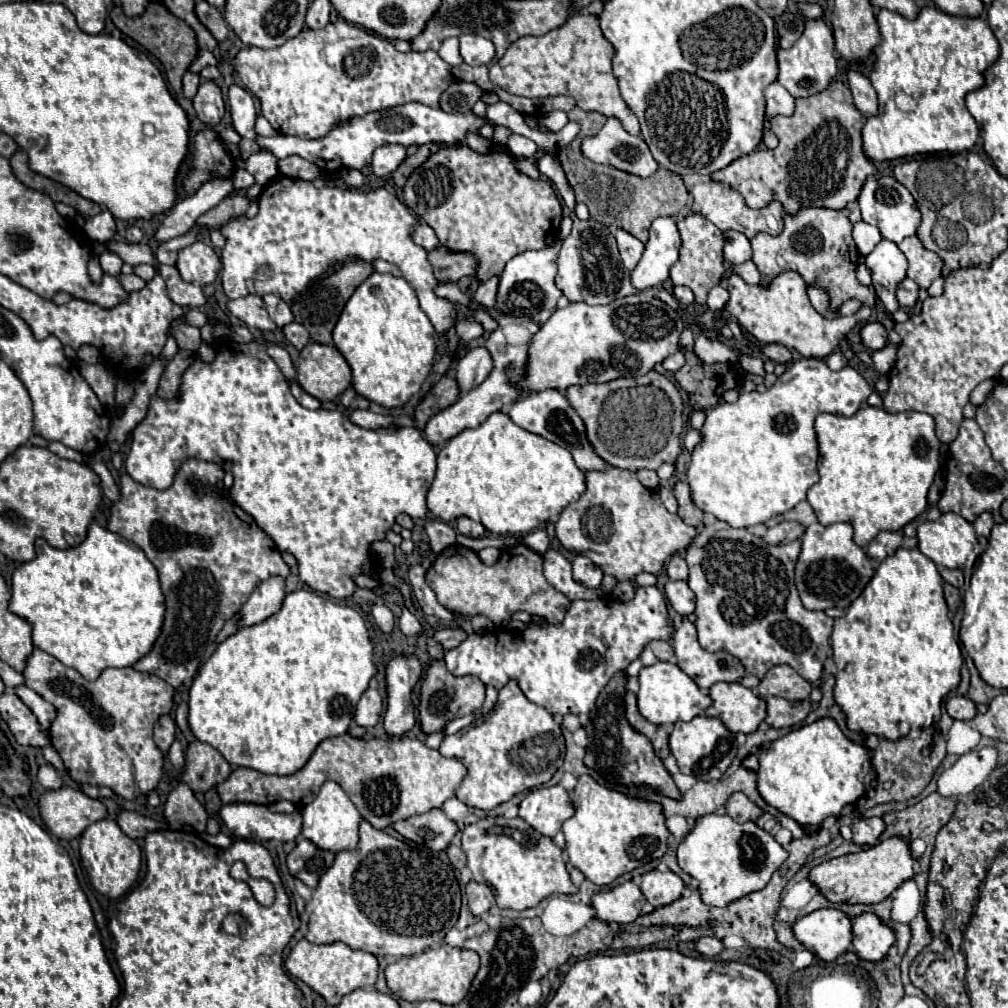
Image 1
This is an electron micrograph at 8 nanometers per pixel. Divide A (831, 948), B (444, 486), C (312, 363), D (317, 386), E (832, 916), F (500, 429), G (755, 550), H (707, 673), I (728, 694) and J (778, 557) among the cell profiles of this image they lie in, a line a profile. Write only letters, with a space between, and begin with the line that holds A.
A E
B F
C D
G J
H
I

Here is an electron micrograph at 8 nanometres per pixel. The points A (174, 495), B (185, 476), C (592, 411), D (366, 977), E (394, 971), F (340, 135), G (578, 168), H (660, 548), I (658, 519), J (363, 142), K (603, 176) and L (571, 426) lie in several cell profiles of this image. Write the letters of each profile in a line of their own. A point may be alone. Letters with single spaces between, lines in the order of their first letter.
A B
C
D
E
F J
G K
H I
L

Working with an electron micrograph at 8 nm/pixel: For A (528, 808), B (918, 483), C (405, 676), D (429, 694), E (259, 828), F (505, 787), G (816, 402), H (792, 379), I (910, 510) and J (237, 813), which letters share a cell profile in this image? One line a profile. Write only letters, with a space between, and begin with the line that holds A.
A
B I
C
D
E J
F
G H

